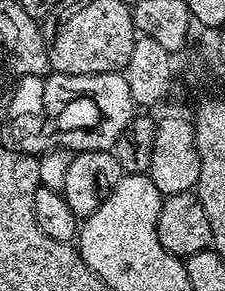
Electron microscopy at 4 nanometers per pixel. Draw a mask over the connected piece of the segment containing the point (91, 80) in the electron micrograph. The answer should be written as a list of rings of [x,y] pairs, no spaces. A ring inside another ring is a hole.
[[[108,71],[102,75],[53,73],[45,81],[45,88],[42,89],[41,95],[39,91],[39,103],[43,108],[43,122],[47,125],[73,125],[73,127],[77,127],[77,123],[81,123],[81,129],[89,131],[91,127],[97,127],[103,121],[103,127],[99,127],[99,141],[101,143],[105,141],[105,145],[75,145],[75,153],[112,151],[115,141],[119,141],[119,133],[123,133],[123,129],[127,129],[127,125],[135,114],[135,104],[126,76],[115,71]],[[101,111],[103,111],[103,119],[99,117]]]

